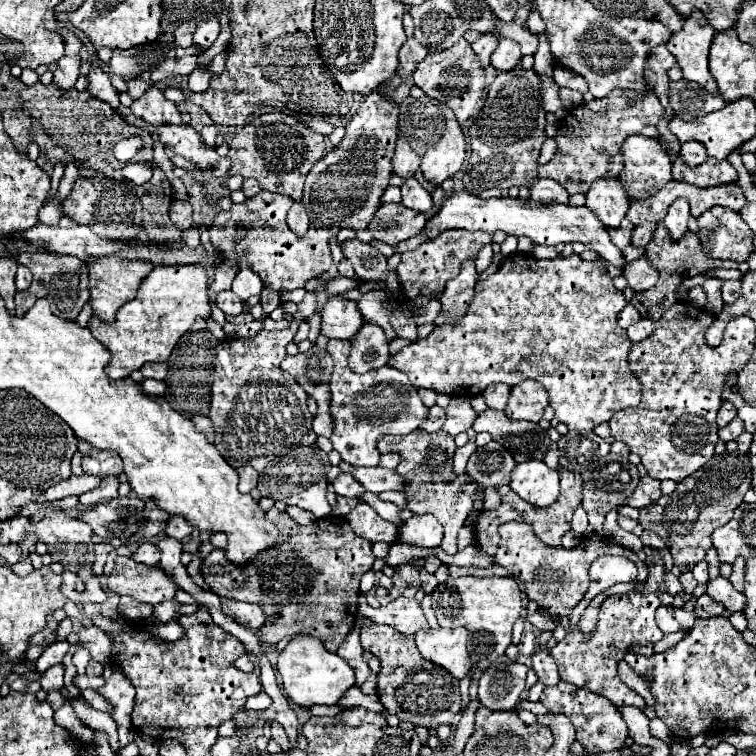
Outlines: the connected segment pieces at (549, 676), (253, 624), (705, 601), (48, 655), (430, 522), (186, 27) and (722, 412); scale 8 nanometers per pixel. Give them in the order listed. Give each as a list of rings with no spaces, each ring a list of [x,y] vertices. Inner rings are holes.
[[[535,649],[533,653],[533,669],[539,677],[539,681],[543,681],[545,685],[557,685],[559,681],[559,669],[555,659],[549,655],[547,649]]]
[[[223,599],[223,611],[231,619],[235,619],[239,625],[251,629],[251,631],[261,631],[261,627],[267,625],[267,617],[259,605],[251,603],[241,603],[233,599]]]
[[[707,593],[701,595],[695,603],[695,615],[701,619],[709,619],[709,617],[719,617],[725,611],[725,607],[717,601],[713,601]]]
[[[55,641],[55,643],[49,645],[49,647],[45,649],[45,653],[37,659],[37,663],[35,663],[37,671],[39,671],[39,673],[45,673],[49,667],[61,665],[61,663],[63,663],[63,657],[67,655],[67,651],[69,651],[69,643],[67,643],[67,641]]]
[[[413,515],[401,529],[399,529],[399,539],[403,543],[411,541],[417,547],[427,547],[433,549],[441,543],[443,539],[443,527],[433,515]]]
[[[187,21],[187,23],[183,23],[181,27],[177,27],[177,31],[175,31],[175,41],[177,41],[177,45],[189,47],[189,45],[193,43],[193,33],[195,33],[195,29],[197,29],[197,23],[195,23],[195,21]]]
[[[723,401],[723,405],[719,407],[719,413],[717,413],[717,425],[725,427],[733,417],[737,417],[737,407],[729,401]]]

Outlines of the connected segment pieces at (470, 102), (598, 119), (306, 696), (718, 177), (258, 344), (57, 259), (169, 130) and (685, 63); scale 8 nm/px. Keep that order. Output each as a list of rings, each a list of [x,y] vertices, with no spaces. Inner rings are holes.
[[[459,39],[451,49],[445,49],[439,53],[429,53],[417,65],[417,69],[413,73],[413,81],[425,95],[451,107],[459,123],[465,123],[473,115],[477,103],[481,101],[483,87],[485,87],[485,69],[481,67],[481,61],[473,53],[471,45],[465,39]]]
[[[613,89],[603,99],[593,99],[571,107],[559,121],[555,141],[557,151],[547,165],[537,169],[539,177],[555,179],[569,195],[587,195],[591,183],[601,177],[619,177],[623,171],[621,145],[629,135],[657,137],[657,121],[663,117],[663,107],[653,91],[635,93],[625,89]]]
[[[297,635],[289,641],[289,645],[281,651],[277,669],[283,677],[283,689],[287,697],[299,707],[313,705],[335,705],[343,693],[355,685],[355,671],[335,653],[329,653],[319,639],[311,639],[309,635]]]
[[[673,155],[673,179],[691,183],[699,189],[705,189],[705,187],[715,187],[721,183],[737,183],[739,177],[729,161],[717,163],[717,161],[709,159],[707,163],[691,169],[689,165],[685,165],[681,161],[679,155]]]
[[[291,323],[283,331],[259,331],[257,337],[245,339],[245,337],[227,337],[225,341],[219,341],[215,347],[215,367],[213,367],[213,385],[211,385],[211,413],[209,419],[215,425],[215,447],[225,457],[225,461],[239,469],[243,465],[251,465],[253,469],[261,471],[265,465],[275,457],[287,453],[291,447],[309,447],[315,443],[317,435],[311,429],[313,415],[307,409],[307,393],[301,385],[295,383],[295,379],[285,373],[279,363],[285,359],[285,347],[291,343],[299,323]],[[281,431],[285,431],[287,439],[281,437]]]
[[[21,253],[17,257],[17,263],[25,265],[31,269],[33,273],[33,283],[27,291],[19,291],[15,295],[15,309],[17,315],[25,315],[25,311],[29,311],[29,307],[33,307],[33,303],[37,299],[47,299],[51,305],[51,311],[59,317],[59,319],[69,319],[75,321],[79,311],[83,309],[83,305],[89,301],[89,289],[87,289],[87,265],[77,259],[77,257],[69,257],[69,255],[47,255],[47,253]]]
[[[161,125],[159,127],[161,143],[169,145],[177,155],[183,155],[187,161],[191,161],[199,169],[211,169],[215,171],[217,179],[229,175],[229,157],[219,157],[215,153],[215,147],[201,141],[201,137],[195,133],[191,125]]]
[[[693,11],[689,17],[685,17],[683,29],[671,35],[667,49],[677,59],[683,71],[683,79],[699,83],[707,91],[717,93],[715,79],[707,67],[707,57],[713,37],[715,31],[707,23],[705,15],[701,15],[701,11]]]

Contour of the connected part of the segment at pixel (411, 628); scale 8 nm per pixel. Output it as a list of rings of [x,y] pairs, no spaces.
[[[361,597],[357,605],[359,605],[359,611],[369,621],[373,621],[377,625],[389,625],[403,635],[415,635],[419,629],[427,627],[427,619],[423,615],[423,609],[421,609],[419,601],[415,601],[415,599],[399,597],[397,601],[393,601],[385,607],[371,609]]]

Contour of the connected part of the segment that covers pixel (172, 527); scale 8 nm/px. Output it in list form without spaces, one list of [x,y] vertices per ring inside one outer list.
[[[171,517],[171,519],[167,519],[167,525],[165,525],[165,535],[167,537],[175,537],[175,539],[183,539],[183,537],[189,537],[191,535],[191,527],[189,527],[189,523],[185,523],[185,519],[181,519],[181,517]]]

